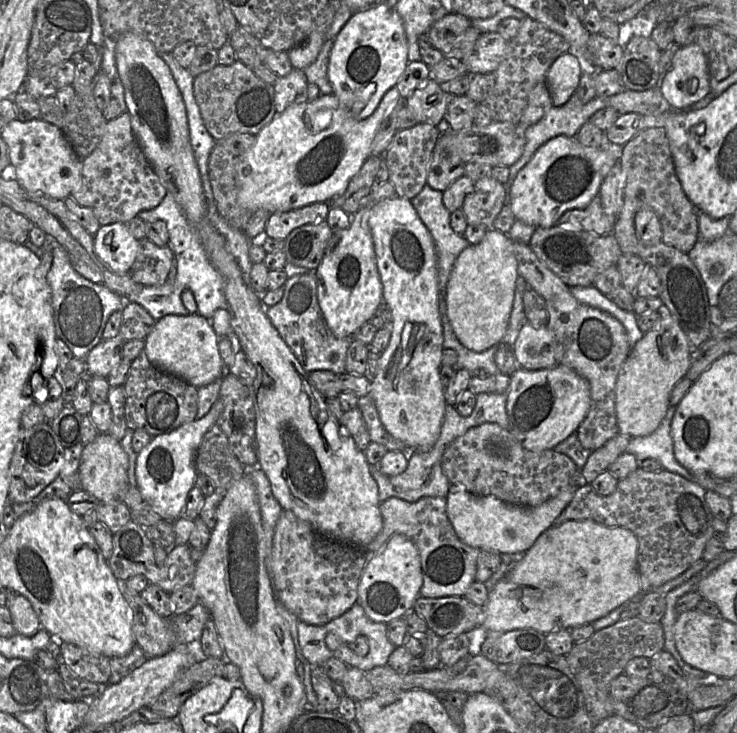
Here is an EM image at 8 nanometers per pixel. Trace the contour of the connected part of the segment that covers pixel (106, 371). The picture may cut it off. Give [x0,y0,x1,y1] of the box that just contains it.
[85,337,125,378]

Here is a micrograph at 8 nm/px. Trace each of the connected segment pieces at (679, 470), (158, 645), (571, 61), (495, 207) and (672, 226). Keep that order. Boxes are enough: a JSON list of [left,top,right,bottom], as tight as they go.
[[626,406,696,481],[122,586,175,658],[546,53,582,106],[461,176,507,229],[612,126,699,258]]

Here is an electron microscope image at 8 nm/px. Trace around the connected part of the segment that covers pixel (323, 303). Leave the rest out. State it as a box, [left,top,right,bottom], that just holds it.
[313,181,395,338]

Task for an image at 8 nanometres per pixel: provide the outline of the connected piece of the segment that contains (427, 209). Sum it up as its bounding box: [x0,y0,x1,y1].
[410,184,470,315]

